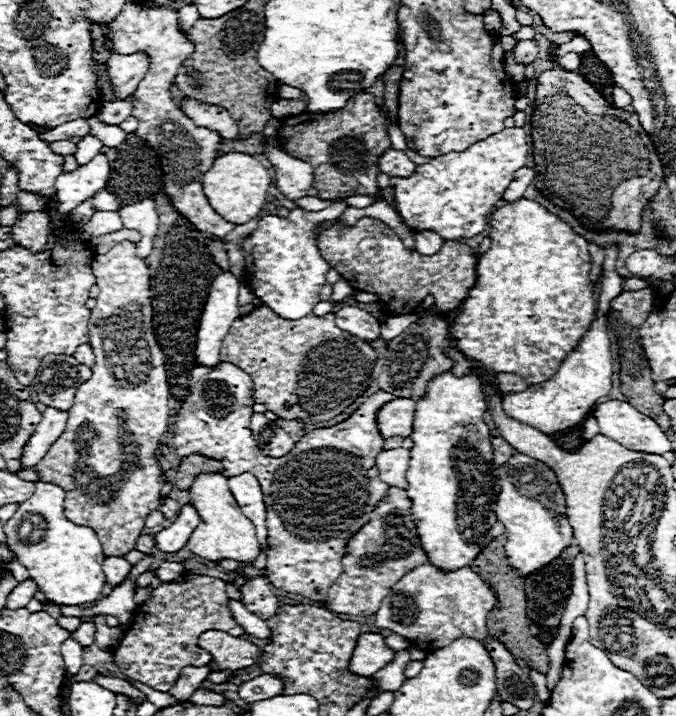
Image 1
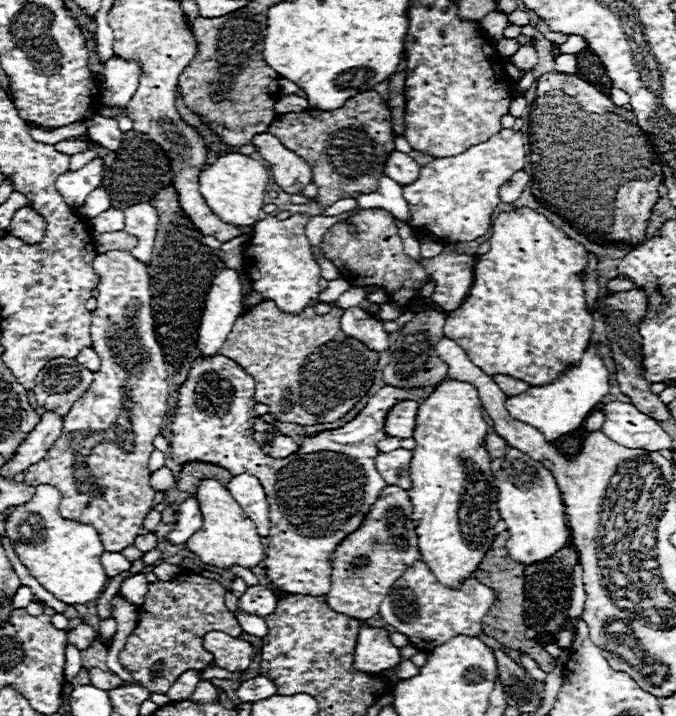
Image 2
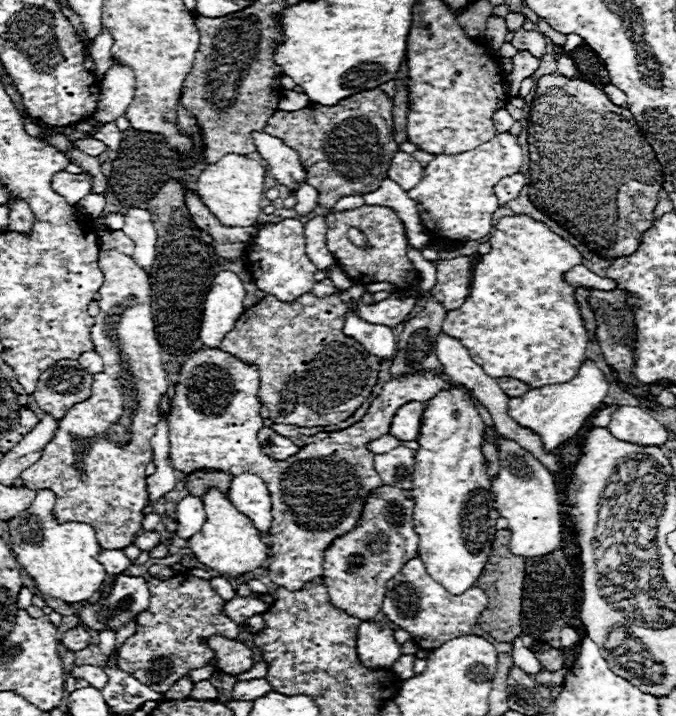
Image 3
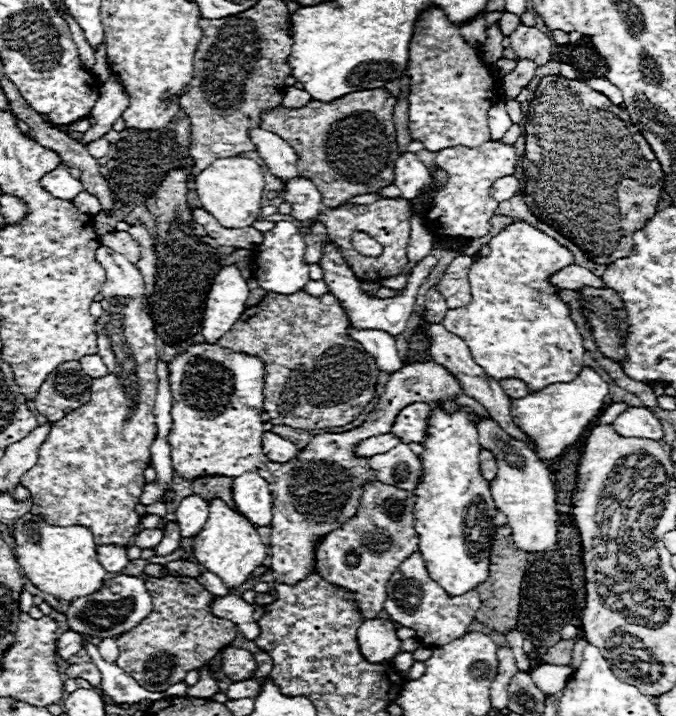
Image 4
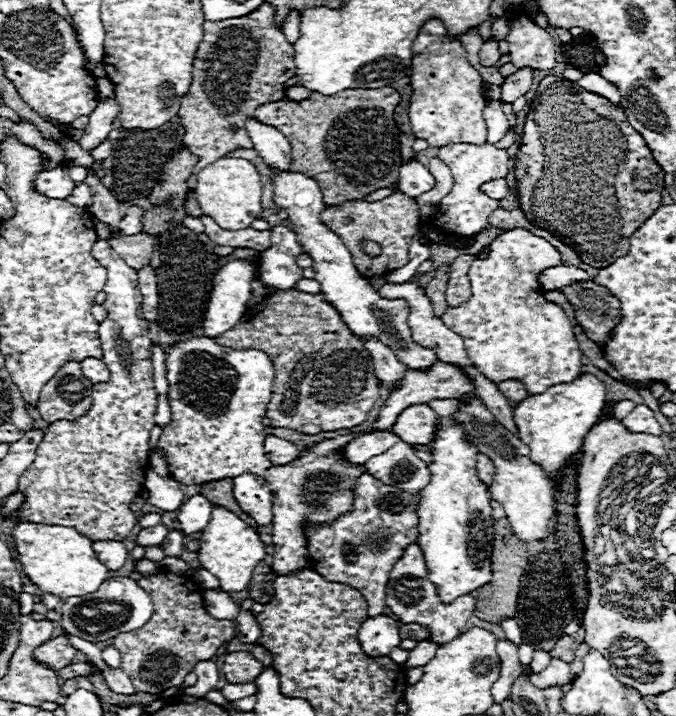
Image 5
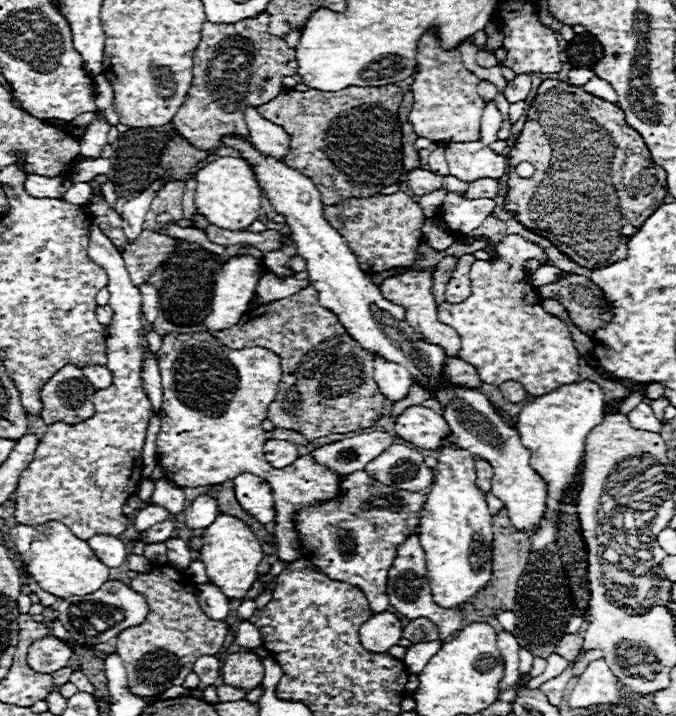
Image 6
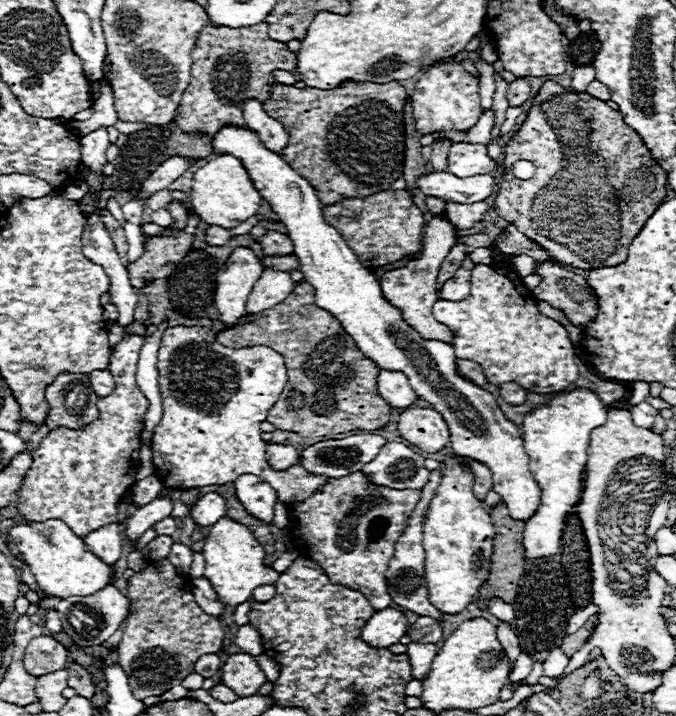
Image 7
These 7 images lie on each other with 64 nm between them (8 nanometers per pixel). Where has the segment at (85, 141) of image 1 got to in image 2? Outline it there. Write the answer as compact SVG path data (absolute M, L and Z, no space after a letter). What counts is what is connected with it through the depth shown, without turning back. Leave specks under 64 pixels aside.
M86 152L86 154L74 154L70 160L70 170L78 170L80 166L86 166L90 160L96 158L96 152Z

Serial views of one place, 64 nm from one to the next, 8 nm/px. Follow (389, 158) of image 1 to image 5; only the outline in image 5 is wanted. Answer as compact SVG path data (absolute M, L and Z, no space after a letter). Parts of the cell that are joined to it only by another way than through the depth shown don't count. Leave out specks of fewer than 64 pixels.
M412 160L408 164L400 166L400 180L396 188L404 192L406 196L420 196L436 186L436 178L428 172L426 166L422 166L418 160Z

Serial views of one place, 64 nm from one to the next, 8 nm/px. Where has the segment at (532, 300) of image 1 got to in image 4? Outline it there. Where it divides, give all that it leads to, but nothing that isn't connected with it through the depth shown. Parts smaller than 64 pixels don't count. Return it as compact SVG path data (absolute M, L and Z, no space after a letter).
M526 222L506 226L488 242L488 246L490 254L474 260L468 272L468 280L472 282L472 300L462 308L448 310L442 320L444 328L456 332L456 336L468 344L474 362L480 364L494 380L516 376L528 384L530 392L538 392L550 384L574 380L582 370L582 356L586 350L582 346L582 336L570 318L568 306L556 298L558 290L548 284L548 272L574 264L572 252Z

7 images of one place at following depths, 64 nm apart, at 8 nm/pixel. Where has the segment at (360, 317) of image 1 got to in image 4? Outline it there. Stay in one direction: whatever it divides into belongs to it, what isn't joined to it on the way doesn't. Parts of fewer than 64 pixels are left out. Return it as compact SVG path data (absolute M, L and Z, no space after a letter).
M348 326L348 332L350 332L350 336L354 340L360 340L360 344L364 346L364 350L376 360L378 370L394 374L394 372L398 372L404 366L404 362L398 356L396 342L386 332L356 330L352 326Z

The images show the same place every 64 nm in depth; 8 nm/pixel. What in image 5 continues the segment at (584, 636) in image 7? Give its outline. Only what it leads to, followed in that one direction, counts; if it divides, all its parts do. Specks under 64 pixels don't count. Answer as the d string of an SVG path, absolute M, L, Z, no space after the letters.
M584 630L572 634L572 636L562 636L556 646L550 650L550 656L552 658L558 658L558 660L564 660L564 662L572 662L574 660L574 652L576 648L584 642Z

